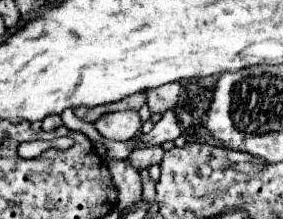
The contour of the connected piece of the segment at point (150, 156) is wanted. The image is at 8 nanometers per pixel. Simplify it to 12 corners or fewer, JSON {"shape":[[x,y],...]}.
{"shape":[[136,148],[128,160],[142,170],[162,162],[164,148]]}

